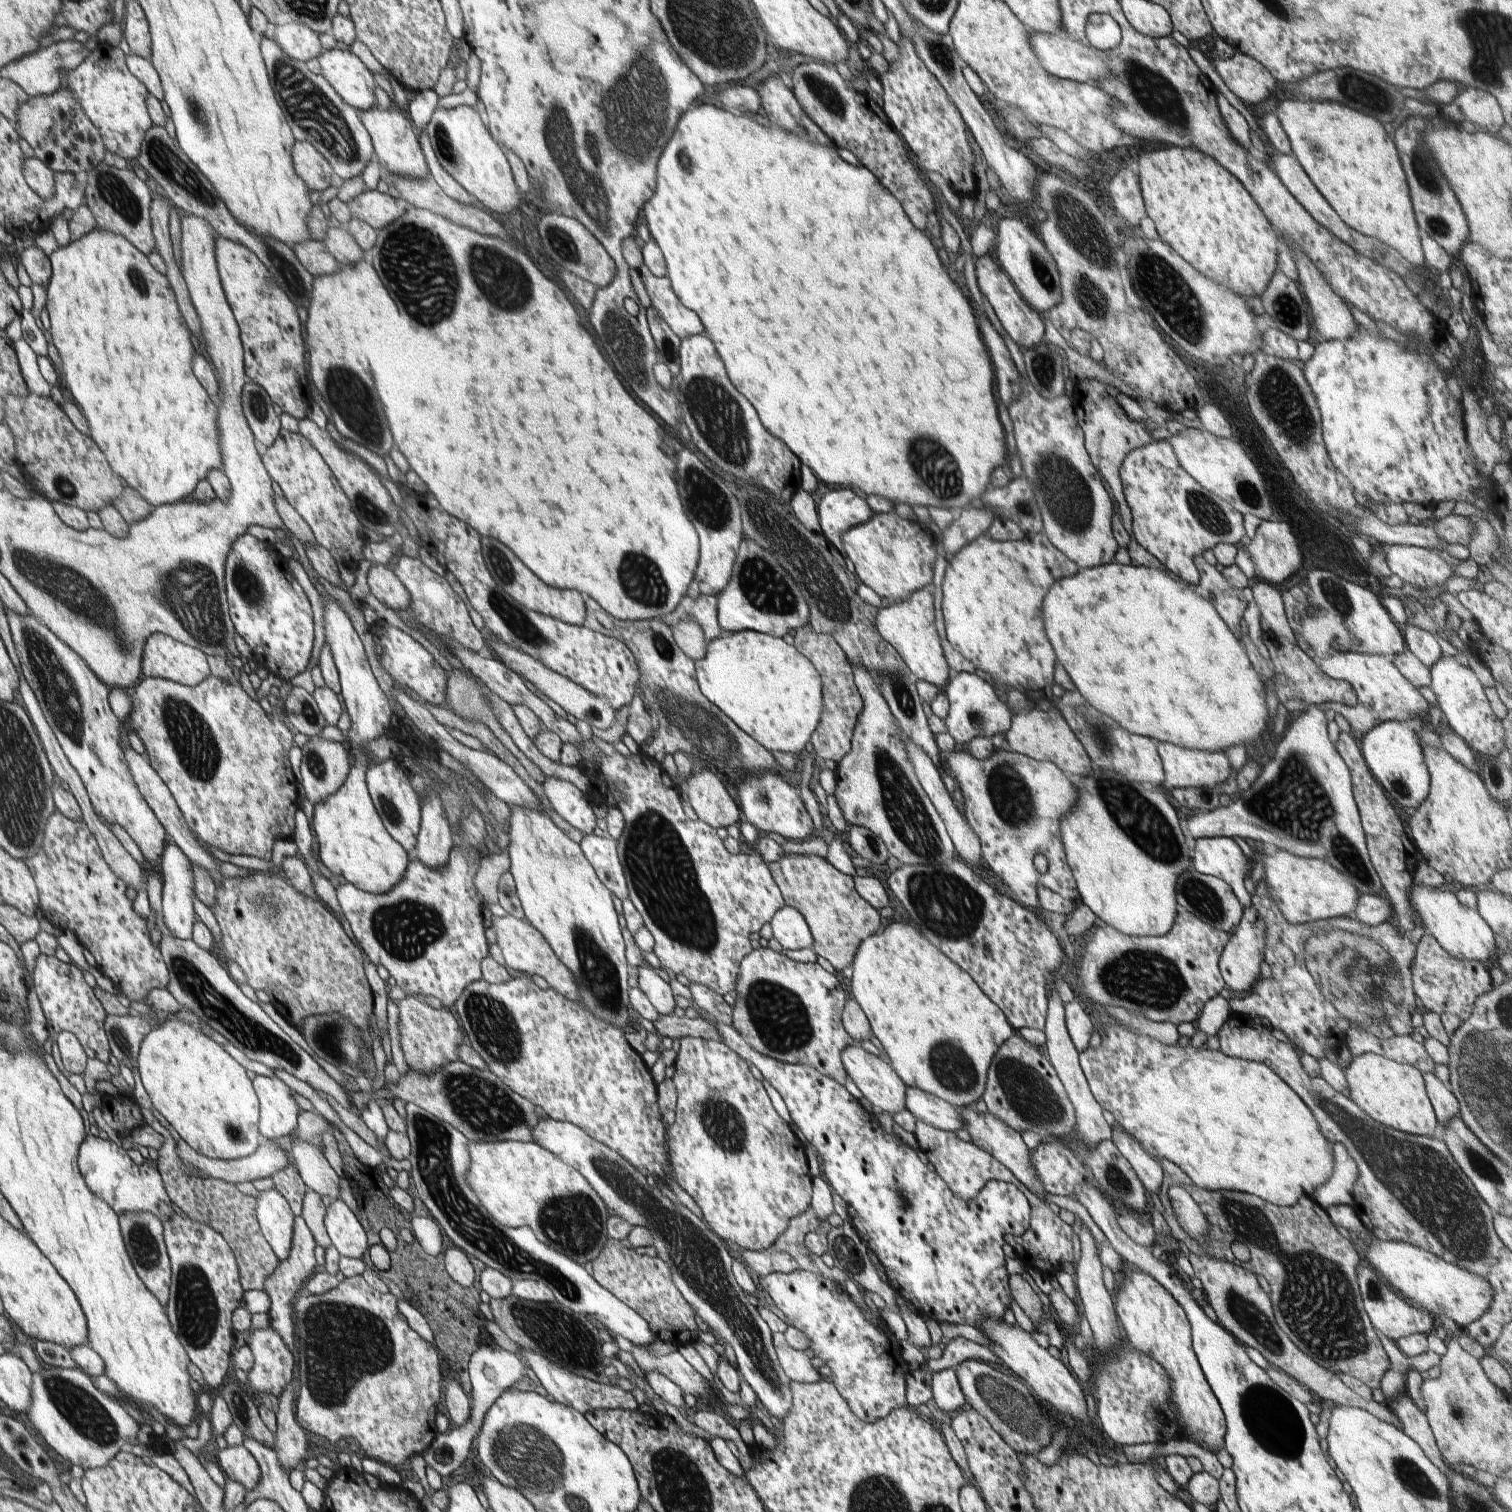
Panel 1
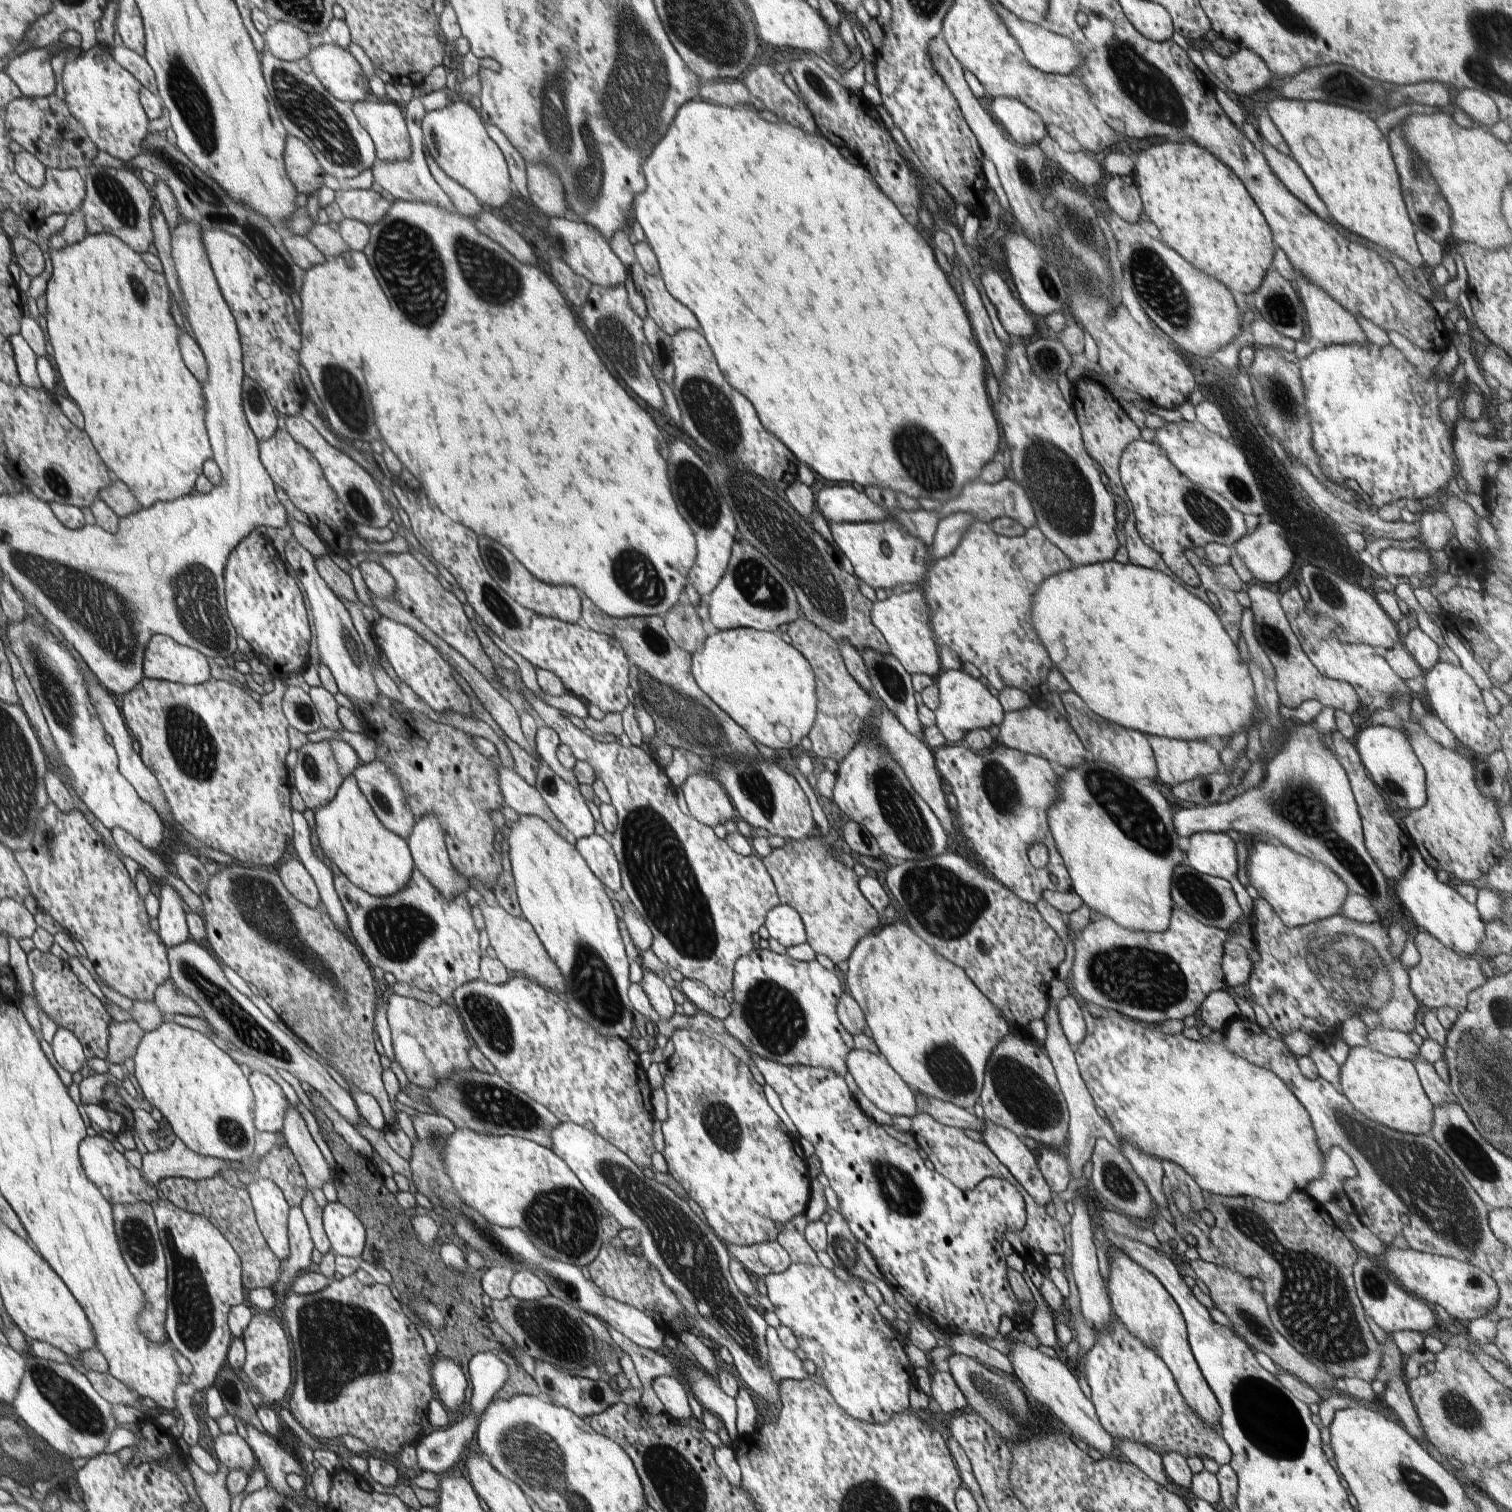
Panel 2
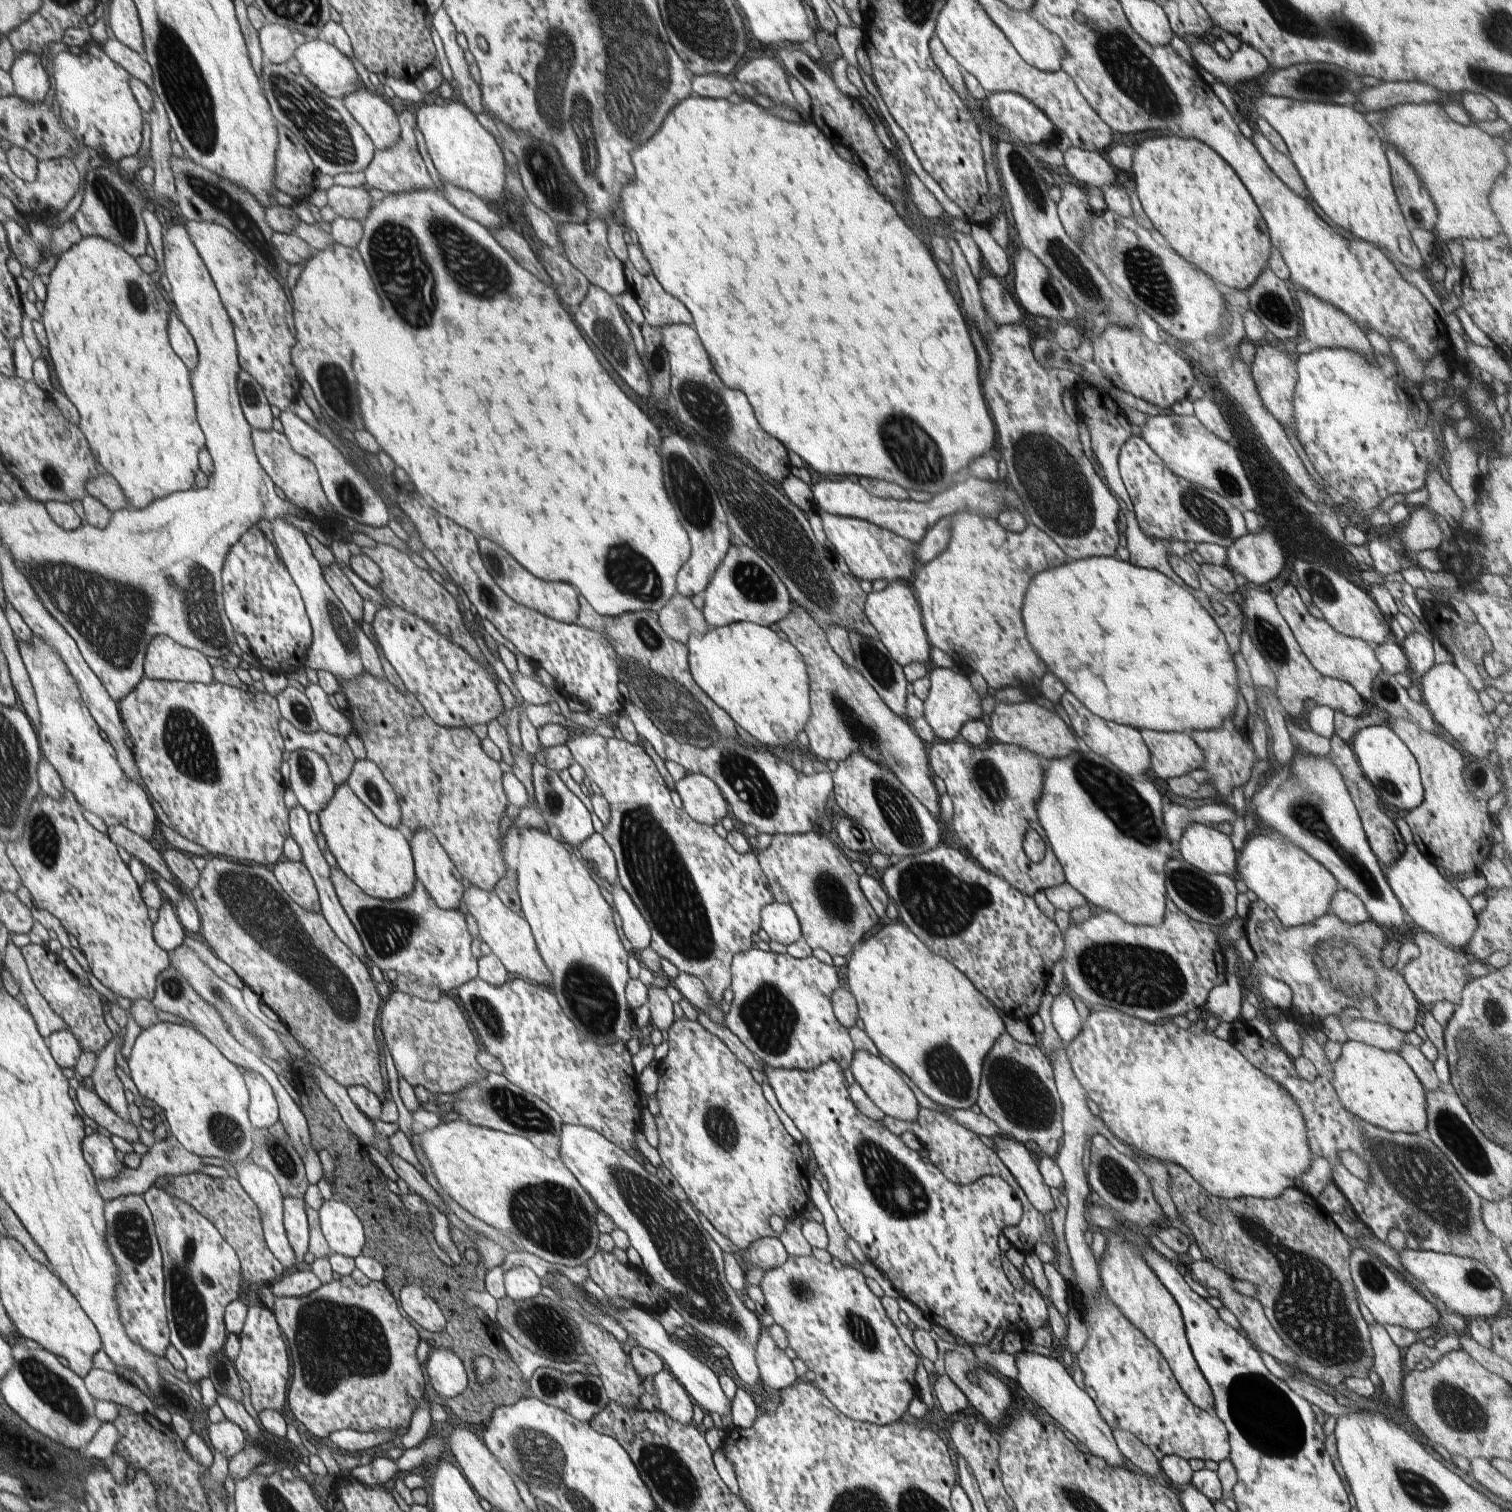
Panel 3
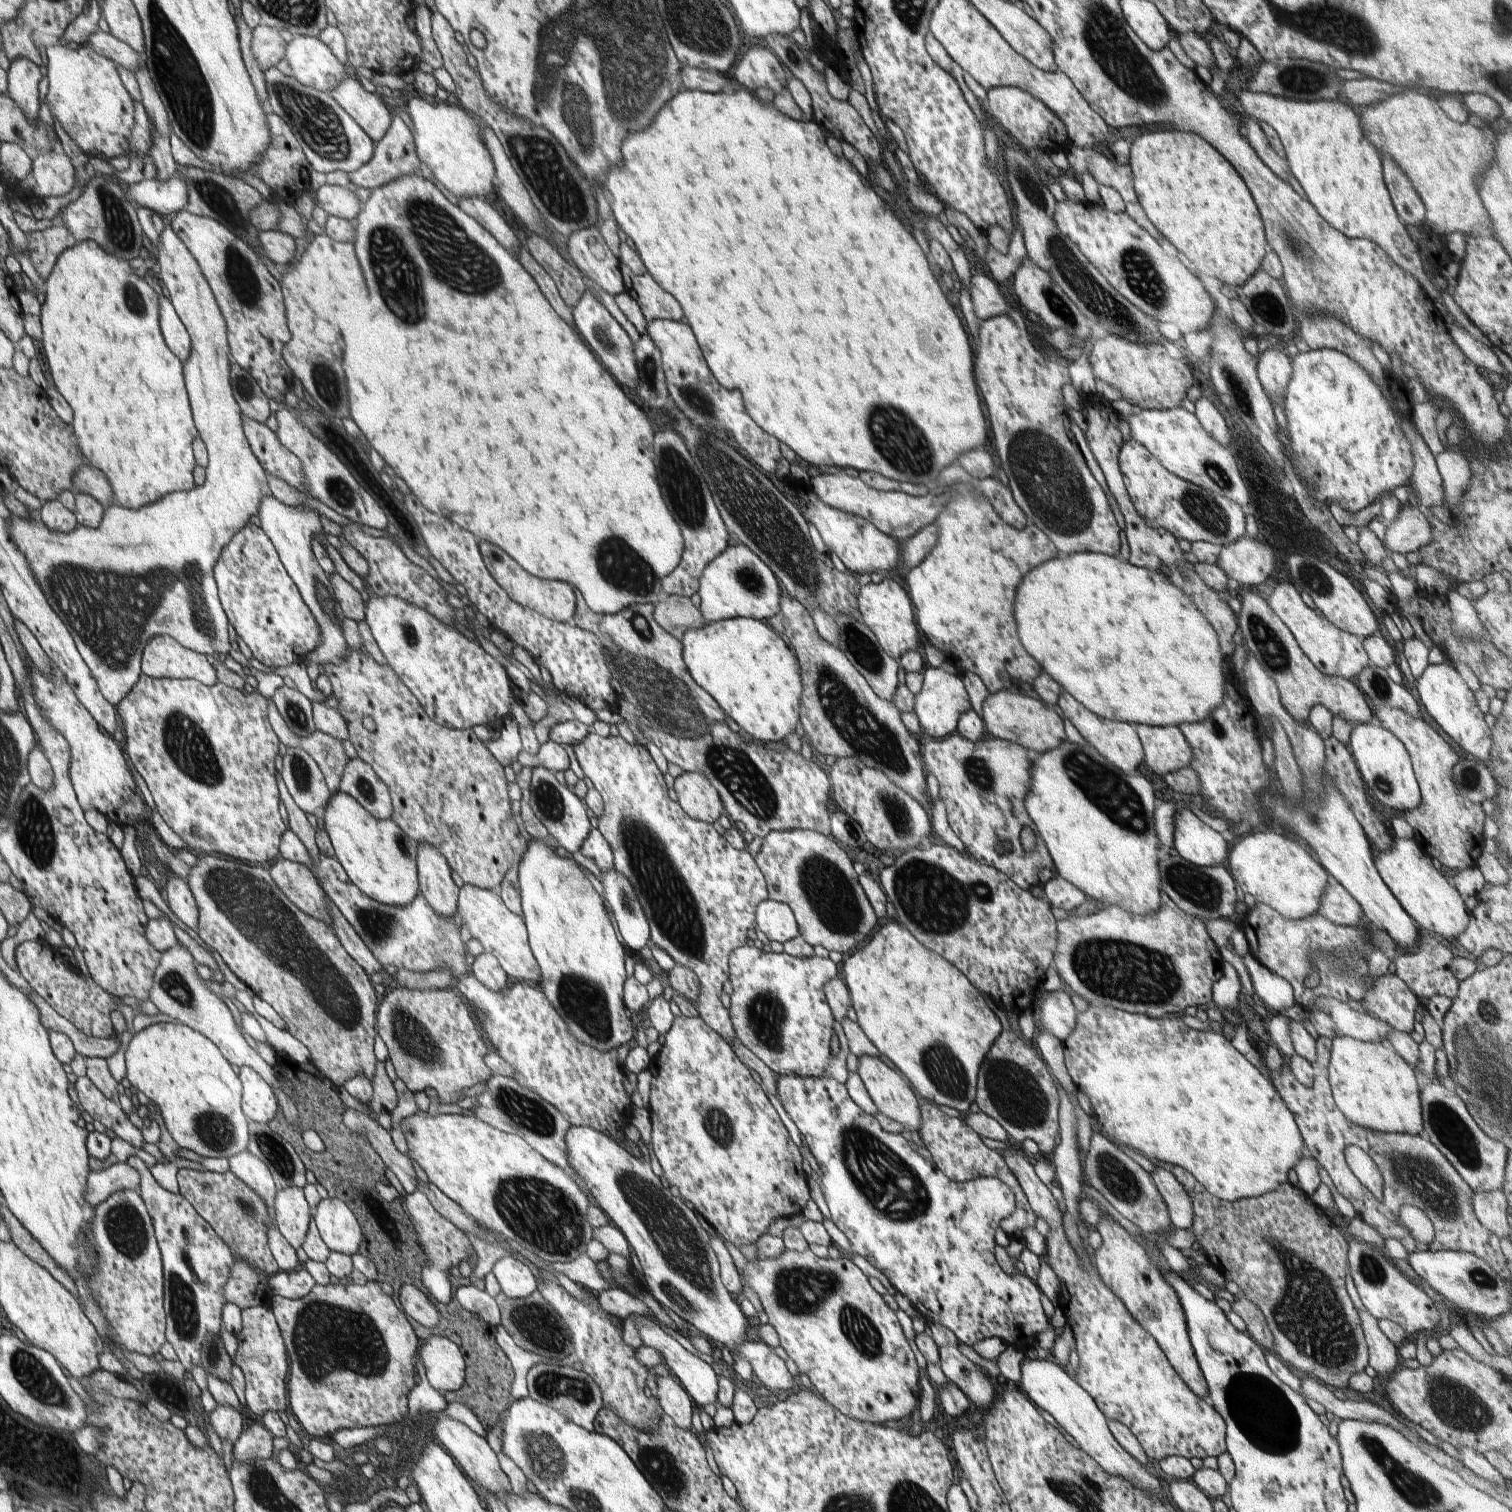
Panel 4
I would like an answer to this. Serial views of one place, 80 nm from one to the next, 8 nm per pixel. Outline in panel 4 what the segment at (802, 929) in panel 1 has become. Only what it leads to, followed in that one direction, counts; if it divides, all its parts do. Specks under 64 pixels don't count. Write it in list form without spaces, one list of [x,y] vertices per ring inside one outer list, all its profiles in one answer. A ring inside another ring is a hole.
[[[771,898],[758,903],[756,930],[758,929],[770,940],[777,940],[783,944],[800,935],[797,920],[790,906]]]

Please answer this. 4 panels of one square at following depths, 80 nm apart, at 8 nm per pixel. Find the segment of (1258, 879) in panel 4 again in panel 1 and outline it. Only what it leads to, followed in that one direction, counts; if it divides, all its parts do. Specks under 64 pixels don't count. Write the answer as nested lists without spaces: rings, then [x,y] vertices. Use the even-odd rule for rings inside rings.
[[[1283,850],[1272,856],[1264,854],[1261,858],[1265,868],[1262,881],[1267,884],[1270,896],[1286,920],[1292,924],[1348,917],[1357,907],[1360,894],[1354,883],[1325,860],[1299,857]]]

